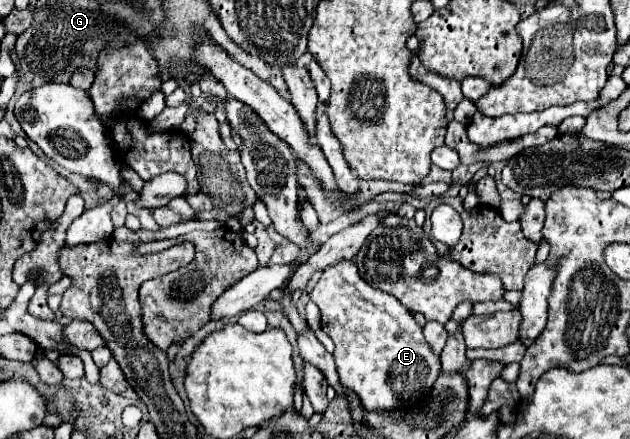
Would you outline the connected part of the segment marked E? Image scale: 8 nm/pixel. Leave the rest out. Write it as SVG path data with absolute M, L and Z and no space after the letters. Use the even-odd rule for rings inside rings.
M352 261L338 263L336 267L328 267L322 271L320 281L312 291L312 301L320 307L322 313L322 329L332 337L336 349L336 367L340 381L360 395L366 411L372 413L388 413L404 407L412 407L430 395L436 379L440 377L440 355L432 351L426 343L422 327L416 323L414 315L392 295L370 287L360 275Z

